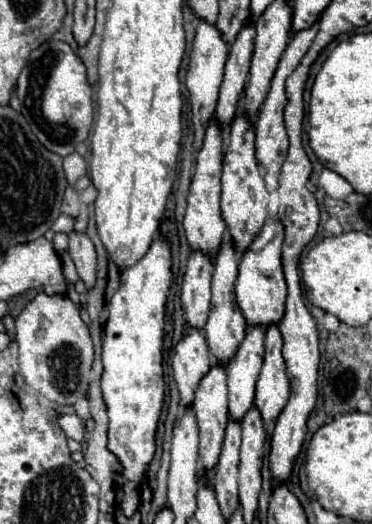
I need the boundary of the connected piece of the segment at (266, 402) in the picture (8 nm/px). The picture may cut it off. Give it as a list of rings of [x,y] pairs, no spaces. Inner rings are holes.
[[[270,324],[266,328],[266,356],[264,356],[262,372],[256,382],[256,400],[254,400],[254,406],[258,406],[264,422],[268,424],[278,418],[290,396],[282,346],[284,340],[278,326]]]

